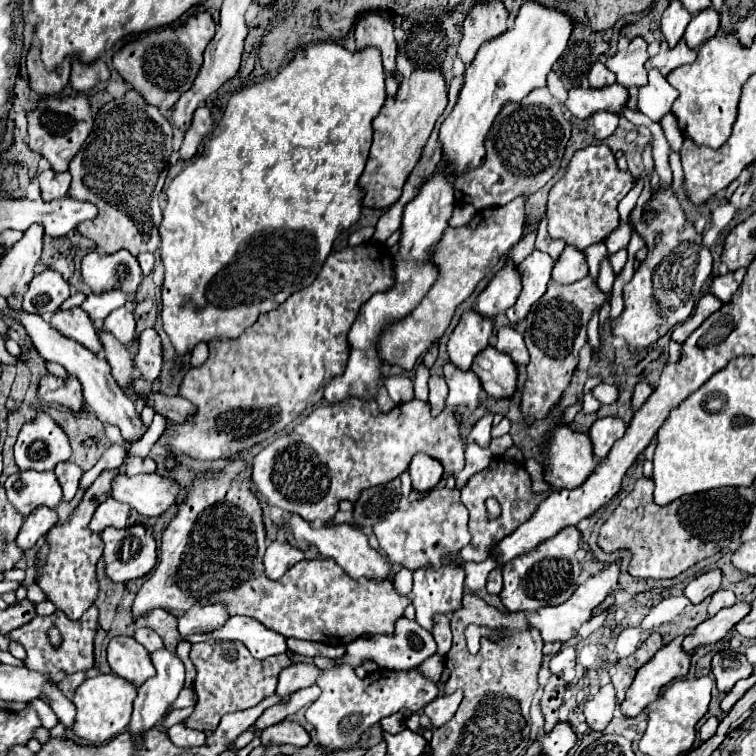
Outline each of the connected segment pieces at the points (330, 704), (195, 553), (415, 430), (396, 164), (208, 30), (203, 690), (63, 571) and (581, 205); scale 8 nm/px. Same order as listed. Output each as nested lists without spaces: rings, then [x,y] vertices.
[[[348,665],[330,667],[318,679],[318,687],[322,689],[322,695],[308,707],[306,719],[308,723],[314,725],[320,747],[330,753],[352,749],[356,743],[360,743],[362,733],[380,719],[400,709],[420,711],[424,709],[424,705],[428,705],[438,697],[438,687],[432,681],[424,679],[420,673],[416,673],[416,669],[412,671],[376,669],[368,673],[364,679],[360,679]]]
[[[242,459],[228,465],[218,475],[194,481],[184,505],[162,535],[160,563],[152,569],[152,575],[136,593],[132,617],[138,619],[154,607],[162,607],[168,611],[188,611],[194,605],[224,603],[228,615],[254,617],[268,629],[284,635],[286,639],[294,637],[320,641],[326,645],[348,645],[350,641],[366,633],[392,633],[396,619],[402,617],[406,605],[412,599],[398,595],[390,581],[370,581],[368,577],[352,579],[332,559],[302,559],[296,567],[288,569],[288,575],[284,575],[282,579],[272,581],[270,577],[266,577],[262,561],[266,551],[262,507],[250,489],[250,481],[238,481],[240,471],[246,471],[246,477],[250,477],[250,469]]]
[[[346,399],[336,405],[314,409],[292,433],[278,437],[260,451],[252,463],[252,483],[266,497],[268,505],[276,505],[288,513],[298,513],[306,521],[328,523],[336,515],[342,499],[356,501],[362,489],[396,479],[418,451],[438,459],[446,473],[460,473],[464,469],[464,441],[458,431],[458,421],[450,409],[432,417],[428,403],[412,399],[404,405],[396,405],[388,413],[380,413],[376,401]]]
[[[416,69],[410,79],[404,79],[398,87],[396,101],[386,101],[380,115],[374,119],[374,143],[370,159],[360,177],[358,187],[364,191],[362,205],[374,209],[386,209],[402,195],[402,187],[420,161],[422,149],[434,129],[434,123],[448,105],[448,87],[438,71]]]
[[[210,13],[192,15],[184,25],[170,25],[142,35],[140,39],[124,45],[114,55],[114,67],[148,103],[156,105],[162,113],[174,107],[182,93],[192,87],[196,73],[202,65],[202,55],[214,37],[216,23]]]
[[[236,641],[194,643],[190,651],[190,661],[196,667],[194,693],[198,701],[196,701],[194,713],[184,723],[204,733],[212,733],[226,713],[250,709],[258,705],[264,697],[270,697],[276,691],[280,671],[290,665],[290,657],[286,653],[272,655],[266,661],[260,661],[252,657],[242,643],[236,643]]]
[[[104,469],[98,479],[92,483],[92,487],[84,493],[82,501],[74,509],[74,515],[70,521],[66,521],[62,527],[54,527],[48,531],[50,541],[50,553],[48,563],[44,571],[38,577],[38,585],[48,595],[52,603],[60,611],[64,611],[70,619],[80,619],[82,613],[94,603],[98,595],[98,583],[96,583],[96,563],[102,557],[102,539],[88,529],[88,523],[96,511],[96,507],[112,497],[112,477],[116,477],[118,469]]]
[[[592,145],[576,151],[562,179],[554,183],[548,193],[548,233],[552,239],[562,239],[576,249],[586,249],[594,243],[606,241],[612,231],[620,225],[618,203],[630,191],[634,177],[630,173],[618,171],[614,153],[608,145]]]

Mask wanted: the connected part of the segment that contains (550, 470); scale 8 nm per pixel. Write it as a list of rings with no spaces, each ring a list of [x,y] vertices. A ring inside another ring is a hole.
[[[564,393],[560,399],[560,411],[558,411],[558,427],[552,433],[552,439],[548,443],[546,455],[544,455],[544,471],[546,471],[546,481],[556,487],[556,489],[576,489],[578,485],[582,485],[588,479],[588,473],[592,473],[592,469],[596,469],[596,457],[592,455],[592,441],[588,435],[584,433],[574,433],[568,425],[564,425],[564,421],[560,419],[562,411],[572,405],[576,401],[574,395]]]

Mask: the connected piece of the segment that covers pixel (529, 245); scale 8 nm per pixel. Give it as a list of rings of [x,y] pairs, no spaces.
[[[535,234],[526,235],[519,241],[508,254],[506,261],[512,260],[515,264],[521,263],[533,250],[535,250]]]

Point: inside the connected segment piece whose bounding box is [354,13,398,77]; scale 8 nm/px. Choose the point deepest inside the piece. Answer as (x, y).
(371, 30)

